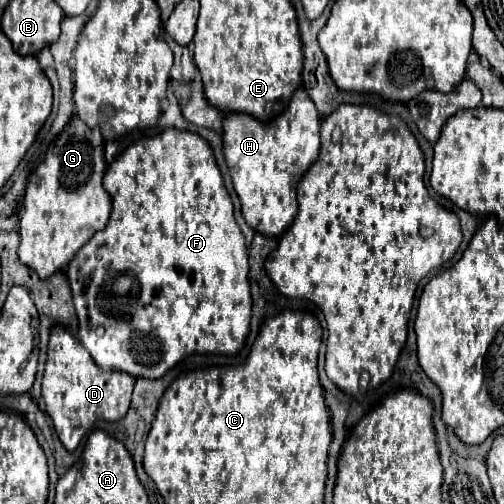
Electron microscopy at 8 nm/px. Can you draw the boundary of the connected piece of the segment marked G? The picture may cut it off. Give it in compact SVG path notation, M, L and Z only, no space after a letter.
M72 118L68 126L58 134L58 138L48 146L44 160L30 174L26 194L24 194L24 210L20 216L20 248L18 258L22 264L32 268L40 278L50 278L56 270L68 266L68 262L76 256L76 252L106 226L110 218L112 200L110 194L102 186L102 178L106 172L104 160L104 138L100 130L88 128L80 118Z

